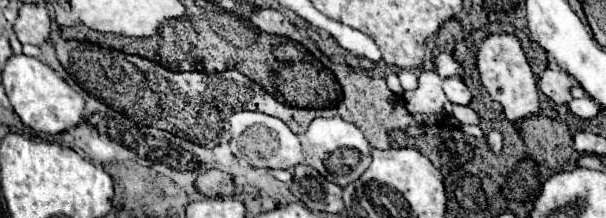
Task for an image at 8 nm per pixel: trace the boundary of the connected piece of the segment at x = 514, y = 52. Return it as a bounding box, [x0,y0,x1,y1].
[478,33,540,121]

